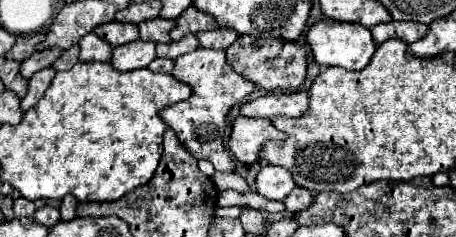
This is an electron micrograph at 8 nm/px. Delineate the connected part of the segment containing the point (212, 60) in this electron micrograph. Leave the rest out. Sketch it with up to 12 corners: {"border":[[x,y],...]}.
{"border":[[222,50],[174,60],[188,100],[160,118],[192,156],[234,172],[222,144],[226,114],[254,84]]}

